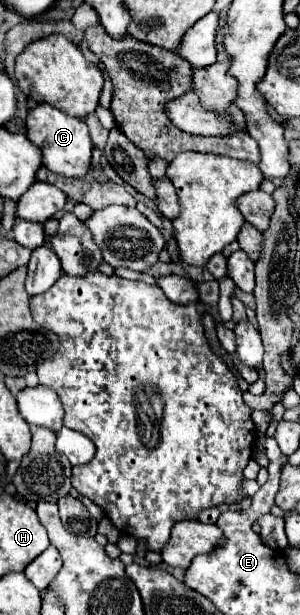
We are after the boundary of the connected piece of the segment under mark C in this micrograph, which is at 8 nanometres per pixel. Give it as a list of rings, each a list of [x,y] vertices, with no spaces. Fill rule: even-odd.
[[[38,103],[34,109],[28,111],[26,137],[40,147],[42,165],[52,173],[64,177],[82,177],[84,173],[88,173],[92,159],[92,141],[88,135],[88,127],[82,119],[76,119],[48,103]]]

